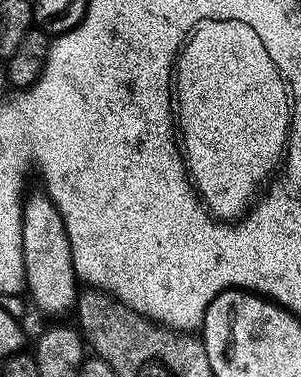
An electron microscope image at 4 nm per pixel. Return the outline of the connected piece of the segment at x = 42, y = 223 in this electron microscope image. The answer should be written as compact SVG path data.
M39 193L39 195L28 194L23 201L23 228L21 229L21 245L23 246L23 260L25 261L25 291L26 294L31 294L31 299L35 302L35 307L39 311L44 311L47 315L59 315L55 317L63 317L63 314L70 312L74 308L81 290L80 284L75 277L75 266L73 265L73 257L71 256L71 250L69 249L69 237L65 233L63 228L63 218L61 213L53 205L53 201L46 193Z

